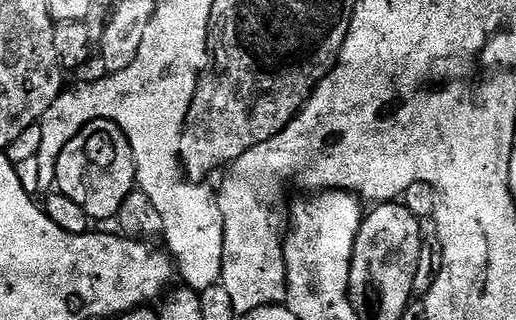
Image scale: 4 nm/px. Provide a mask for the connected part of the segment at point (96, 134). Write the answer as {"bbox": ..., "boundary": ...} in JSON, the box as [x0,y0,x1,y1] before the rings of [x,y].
{"bbox":[54,120,137,222],"boundary":[[[94,120],[64,144],[61,154],[54,157],[58,191],[64,192],[85,210],[92,222],[114,221],[122,203],[137,188],[135,159],[129,138],[111,120]]]}

